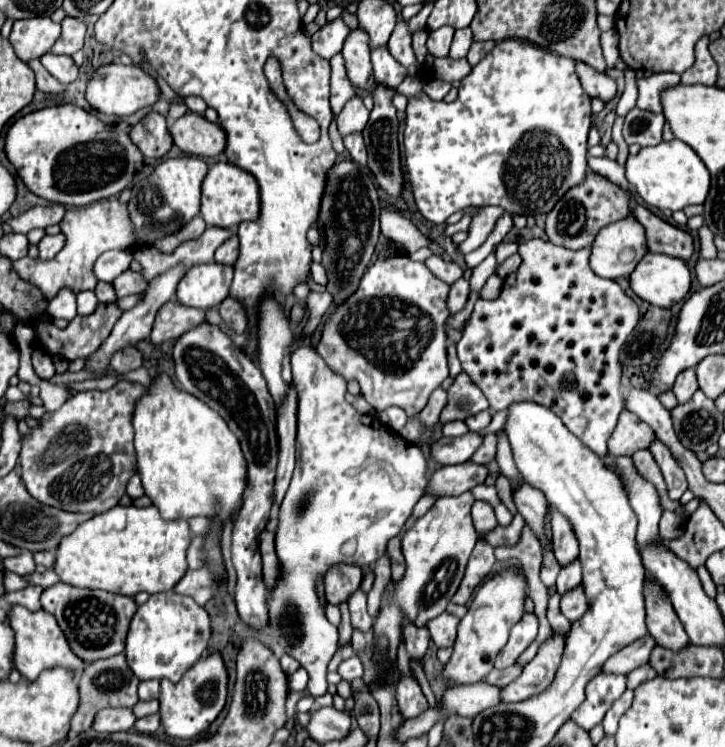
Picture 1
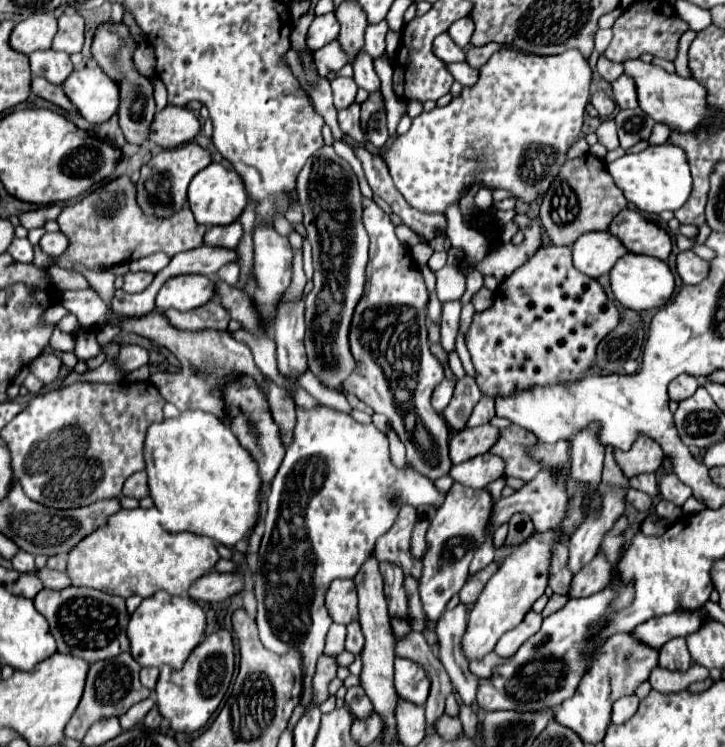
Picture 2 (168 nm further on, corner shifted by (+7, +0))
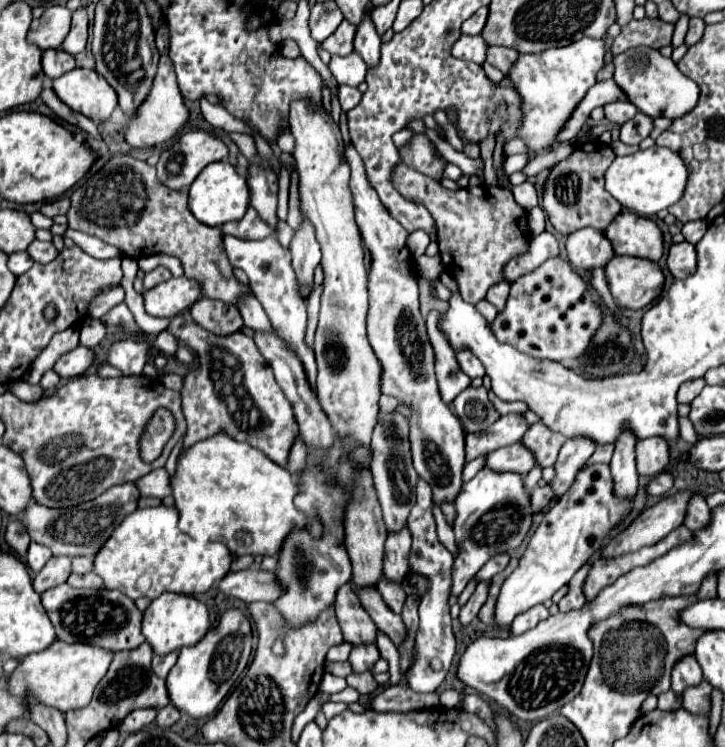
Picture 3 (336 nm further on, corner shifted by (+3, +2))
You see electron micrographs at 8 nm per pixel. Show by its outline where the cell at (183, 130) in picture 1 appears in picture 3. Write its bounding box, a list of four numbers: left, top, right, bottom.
[125,55,189,147]

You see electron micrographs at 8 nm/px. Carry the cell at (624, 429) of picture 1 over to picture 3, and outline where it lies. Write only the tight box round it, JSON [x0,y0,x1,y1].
[635,437,669,477]

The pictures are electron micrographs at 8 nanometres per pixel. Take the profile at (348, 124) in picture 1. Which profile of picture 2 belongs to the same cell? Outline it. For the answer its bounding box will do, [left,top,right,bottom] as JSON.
[331,77,357,109]

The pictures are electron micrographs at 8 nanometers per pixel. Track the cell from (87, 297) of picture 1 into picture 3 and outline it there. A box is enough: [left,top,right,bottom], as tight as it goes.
[167,313,299,465]

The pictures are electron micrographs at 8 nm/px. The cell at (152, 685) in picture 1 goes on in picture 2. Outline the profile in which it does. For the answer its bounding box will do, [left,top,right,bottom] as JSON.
[141,667,159,689]

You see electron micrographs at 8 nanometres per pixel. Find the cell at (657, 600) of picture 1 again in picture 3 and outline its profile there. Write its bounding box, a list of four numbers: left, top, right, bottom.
[671,655,703,693]

